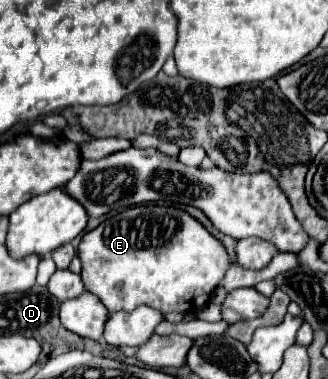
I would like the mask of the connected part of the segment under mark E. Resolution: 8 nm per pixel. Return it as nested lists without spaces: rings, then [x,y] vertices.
[[[139,204],[119,212],[113,218],[101,222],[95,230],[81,238],[79,252],[85,288],[95,294],[109,312],[131,312],[139,304],[147,304],[161,312],[187,312],[203,308],[213,290],[221,284],[225,272],[231,268],[231,258],[221,244],[195,216],[187,214],[183,208],[173,204]]]

